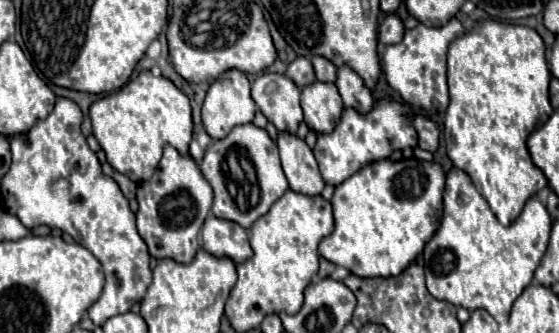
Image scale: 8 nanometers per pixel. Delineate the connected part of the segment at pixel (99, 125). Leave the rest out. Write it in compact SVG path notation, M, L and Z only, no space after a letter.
M142 70L138 78L130 80L126 86L122 86L118 92L112 92L100 100L96 100L90 106L90 118L92 118L92 128L98 144L106 152L108 162L112 164L114 170L120 174L126 174L134 182L148 180L158 166L162 158L162 148L164 144L172 144L182 156L188 154L188 144L192 140L192 110L190 110L190 100L188 96L174 86L172 80L164 76L154 76L150 70Z

